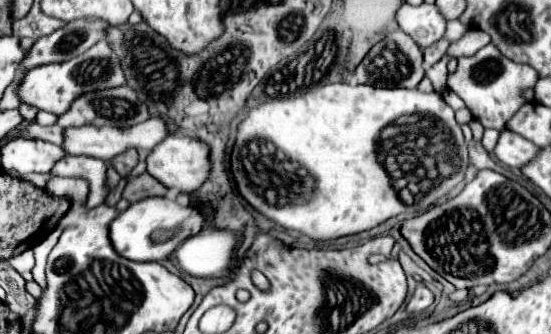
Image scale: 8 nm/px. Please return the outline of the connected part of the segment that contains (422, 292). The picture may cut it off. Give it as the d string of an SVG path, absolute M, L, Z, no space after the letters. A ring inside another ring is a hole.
M417 285L417 289L415 289L415 293L411 295L407 307L409 307L409 313L421 313L421 311L425 311L431 303L433 303L433 293L431 293L425 285Z

